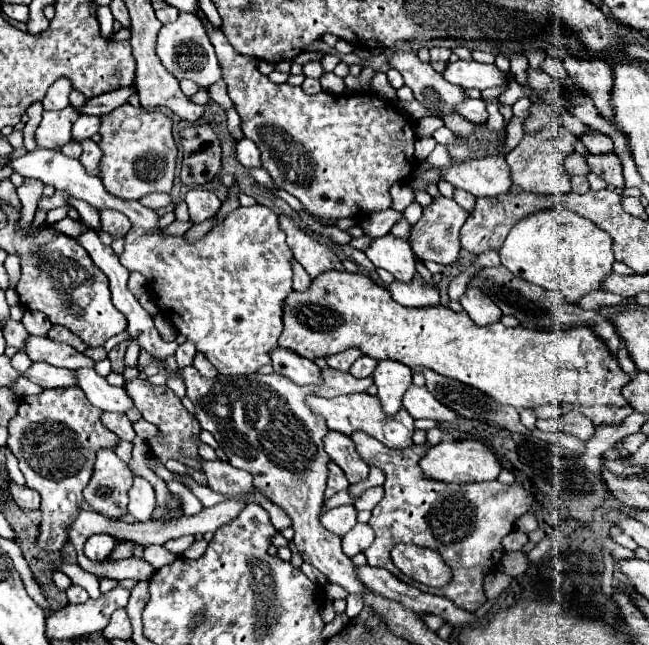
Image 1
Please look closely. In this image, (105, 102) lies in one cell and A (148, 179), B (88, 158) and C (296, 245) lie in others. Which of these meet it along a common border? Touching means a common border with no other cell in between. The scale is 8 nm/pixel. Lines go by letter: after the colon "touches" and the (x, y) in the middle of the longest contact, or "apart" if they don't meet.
A: touches (113, 108)
B: apart
C: apart

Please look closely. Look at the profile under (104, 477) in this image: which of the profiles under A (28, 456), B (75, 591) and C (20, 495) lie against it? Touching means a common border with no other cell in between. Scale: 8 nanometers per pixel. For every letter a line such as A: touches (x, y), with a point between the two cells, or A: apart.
A: touches (93, 470)
B: apart
C: apart

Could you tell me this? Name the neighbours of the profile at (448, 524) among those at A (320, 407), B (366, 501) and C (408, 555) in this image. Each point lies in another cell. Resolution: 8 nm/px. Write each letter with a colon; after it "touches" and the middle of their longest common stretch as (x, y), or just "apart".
A: touches (380, 441)
B: touches (380, 499)
C: touches (422, 546)

